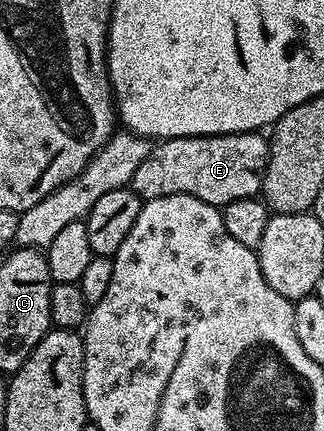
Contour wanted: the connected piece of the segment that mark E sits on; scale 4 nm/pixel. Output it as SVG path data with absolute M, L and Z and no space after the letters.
M261 132L166 138L158 141L143 164L135 168L131 188L142 200L186 194L224 208L231 200L256 198L261 194L268 159L269 140Z

